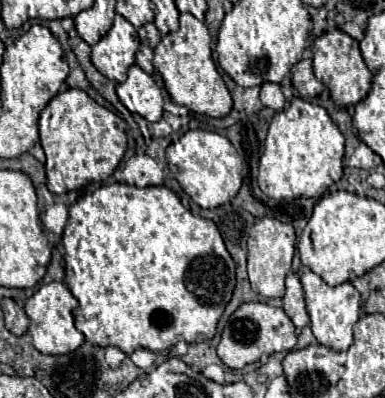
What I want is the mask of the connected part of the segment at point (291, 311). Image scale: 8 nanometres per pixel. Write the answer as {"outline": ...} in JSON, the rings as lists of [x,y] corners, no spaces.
{"outline":[[[290,272],[286,276],[286,294],[282,298],[282,310],[290,316],[290,320],[294,322],[294,326],[298,330],[310,324],[310,316],[308,316],[306,304],[304,304],[302,284],[300,284],[298,274],[294,274],[294,272]]]}

